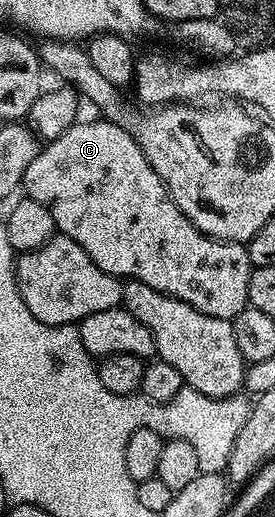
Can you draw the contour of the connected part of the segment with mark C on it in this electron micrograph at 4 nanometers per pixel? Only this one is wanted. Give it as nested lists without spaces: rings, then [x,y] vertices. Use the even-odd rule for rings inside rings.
[[[76,120],[61,136],[50,139],[40,149],[33,164],[25,168],[22,193],[49,208],[56,231],[81,244],[97,268],[120,280],[149,284],[149,288],[157,288],[157,292],[165,292],[209,316],[228,320],[237,317],[249,305],[247,293],[253,267],[246,245],[221,242],[202,234],[177,208],[161,176],[153,172],[145,152],[141,152],[137,140],[125,128],[106,120],[83,121]]]

